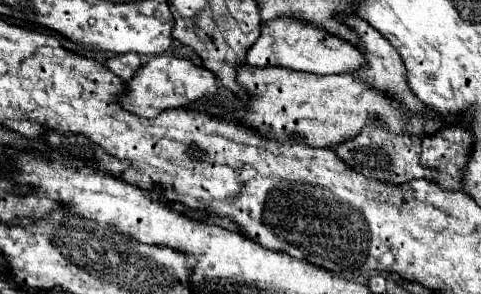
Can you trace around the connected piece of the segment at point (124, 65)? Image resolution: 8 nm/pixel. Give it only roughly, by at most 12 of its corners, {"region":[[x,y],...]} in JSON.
{"region":[[117,54],[105,66],[121,80],[135,74],[137,54]]}

